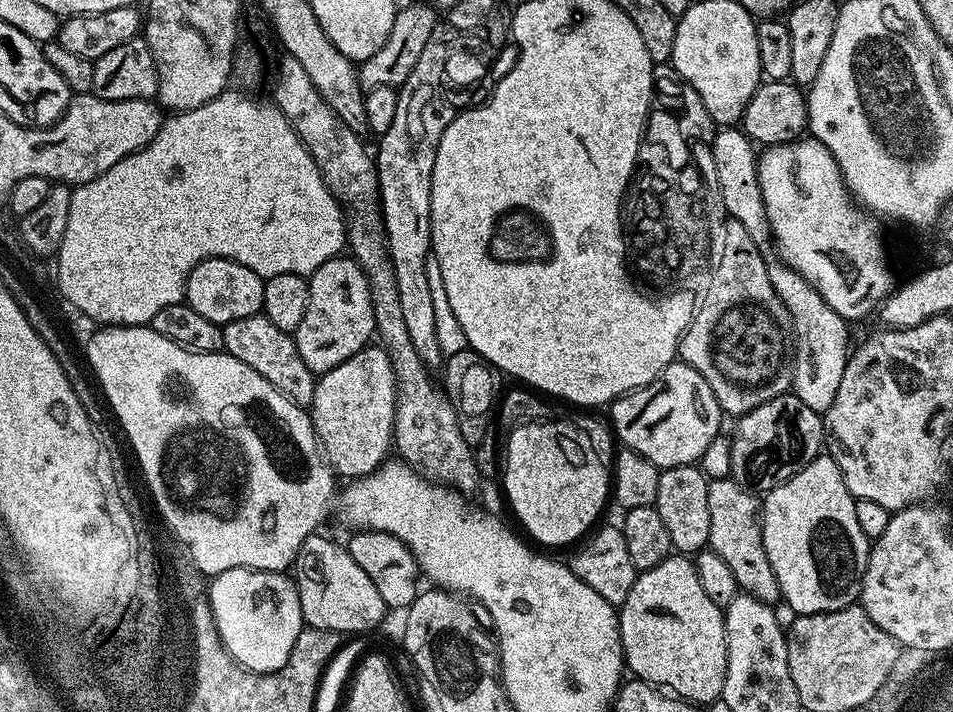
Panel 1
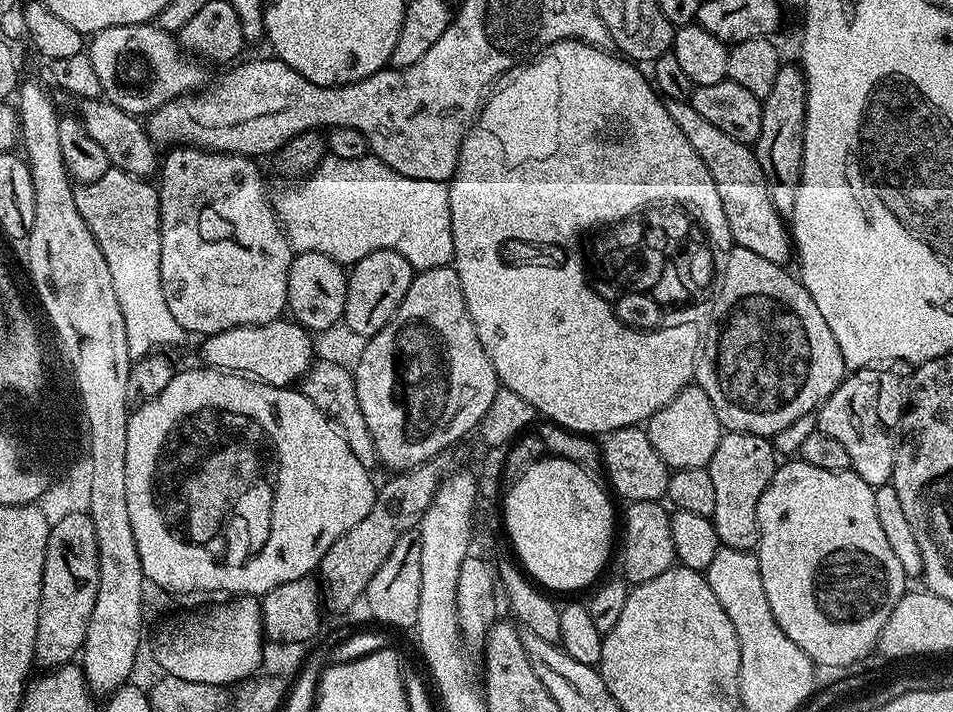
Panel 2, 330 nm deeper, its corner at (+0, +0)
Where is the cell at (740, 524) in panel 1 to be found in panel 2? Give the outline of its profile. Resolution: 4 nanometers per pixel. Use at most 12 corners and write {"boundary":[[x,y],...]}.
{"boundary":[[721,435],[707,469],[723,547],[759,545],[758,502],[777,467],[769,437]]}

